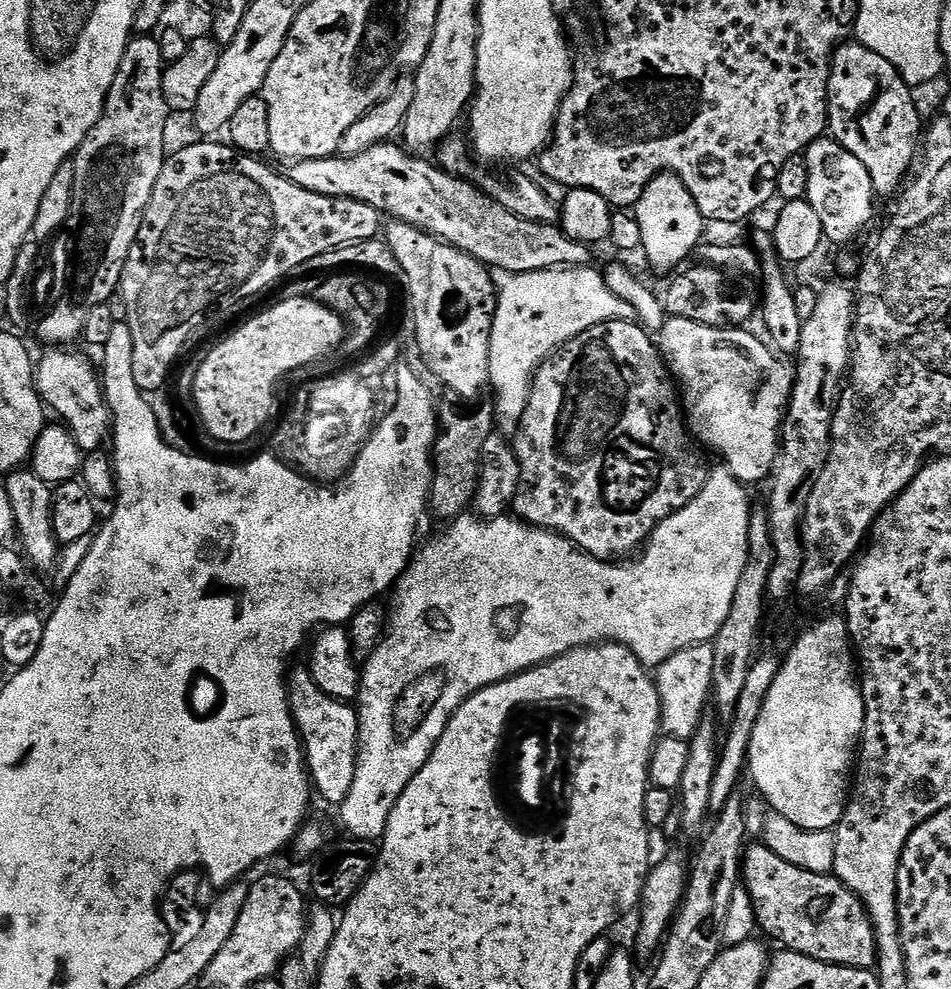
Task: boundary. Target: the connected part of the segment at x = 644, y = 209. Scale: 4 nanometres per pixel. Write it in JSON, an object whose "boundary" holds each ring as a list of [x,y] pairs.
{"boundary":[[[665,170],[644,187],[642,198],[634,206],[638,230],[642,230],[642,252],[656,268],[672,268],[687,258],[695,250],[706,221],[698,210],[690,190],[677,176]]]}

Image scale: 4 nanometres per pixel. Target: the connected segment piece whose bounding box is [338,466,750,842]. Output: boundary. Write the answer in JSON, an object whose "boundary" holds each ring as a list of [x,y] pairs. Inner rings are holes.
{"boundary":[[[723,466],[713,467],[708,474],[708,480],[704,483],[704,489],[700,491],[694,499],[686,506],[682,506],[682,510],[678,510],[674,514],[670,514],[660,525],[652,531],[651,536],[646,541],[646,547],[639,553],[640,560],[636,560],[633,564],[624,564],[628,562],[605,562],[596,559],[595,556],[588,555],[587,552],[581,552],[576,545],[570,541],[565,540],[563,536],[558,536],[554,532],[545,532],[541,528],[534,528],[529,524],[524,523],[518,518],[511,518],[507,515],[502,515],[496,519],[481,519],[472,514],[465,514],[459,516],[458,519],[451,521],[447,525],[448,528],[441,536],[436,536],[424,549],[417,551],[407,562],[407,567],[403,570],[403,575],[396,581],[394,587],[391,589],[390,597],[392,596],[392,608],[390,604],[390,611],[386,616],[386,631],[381,639],[380,645],[371,652],[368,659],[363,661],[362,671],[360,672],[360,691],[358,693],[358,717],[359,717],[359,743],[356,749],[356,769],[353,772],[353,782],[349,788],[349,793],[346,794],[344,801],[338,805],[338,812],[340,812],[340,824],[345,828],[347,835],[353,840],[366,840],[369,842],[376,842],[384,835],[384,827],[390,818],[390,810],[394,810],[394,806],[398,802],[398,798],[402,794],[402,790],[406,790],[406,786],[414,778],[414,774],[418,774],[418,770],[422,770],[422,766],[430,758],[430,754],[434,750],[434,746],[438,742],[438,738],[444,732],[445,726],[448,724],[448,719],[456,713],[458,706],[462,702],[466,702],[466,698],[470,698],[478,690],[482,690],[486,686],[494,686],[498,682],[508,680],[512,676],[516,676],[519,672],[529,672],[532,668],[537,668],[539,664],[545,664],[548,660],[558,658],[562,654],[566,654],[575,648],[583,648],[593,644],[602,644],[611,642],[613,644],[620,644],[623,648],[629,648],[644,665],[645,669],[654,670],[662,662],[666,662],[666,658],[670,658],[674,654],[678,654],[678,650],[686,650],[690,646],[698,646],[699,644],[707,644],[716,637],[718,630],[722,630],[722,622],[726,622],[726,614],[730,614],[730,602],[734,602],[734,590],[738,590],[738,582],[742,579],[742,574],[746,570],[746,562],[748,561],[748,517],[750,515],[750,507],[748,508],[748,492],[749,489],[740,481],[730,475],[727,468]]]}

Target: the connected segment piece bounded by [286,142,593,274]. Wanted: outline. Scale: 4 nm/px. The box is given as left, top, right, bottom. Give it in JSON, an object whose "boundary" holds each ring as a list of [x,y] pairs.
{"boundary":[[[385,142],[370,146],[370,150],[353,156],[337,154],[298,160],[289,167],[292,169],[287,169],[286,175],[302,186],[302,190],[366,202],[385,217],[406,222],[428,236],[452,244],[489,269],[501,268],[504,274],[582,268],[593,263],[593,249],[582,242],[574,242],[556,224],[518,218],[518,214],[503,208],[471,179],[445,172],[439,163],[432,161],[431,164],[420,157],[423,155],[413,154],[397,144]]]}

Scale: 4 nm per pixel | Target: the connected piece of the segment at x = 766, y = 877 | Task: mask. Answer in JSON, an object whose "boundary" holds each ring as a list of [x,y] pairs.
{"boundary":[[[763,842],[751,844],[742,852],[740,880],[750,896],[757,929],[761,933],[765,932],[770,939],[777,940],[781,949],[809,956],[818,962],[847,968],[875,969],[876,935],[864,903],[835,874],[799,868],[786,862],[786,858],[778,858],[778,854],[774,854],[774,850],[770,850]]]}

